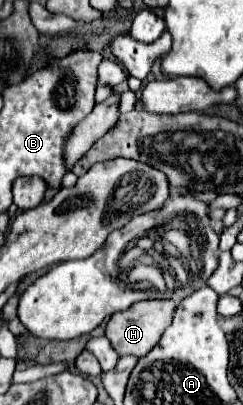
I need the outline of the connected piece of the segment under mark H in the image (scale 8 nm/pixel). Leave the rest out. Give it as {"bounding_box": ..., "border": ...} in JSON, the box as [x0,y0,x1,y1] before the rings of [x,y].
{"bounding_box":[105,299,175,357],"border":[[[173,299],[139,301],[133,307],[111,315],[111,319],[107,321],[107,327],[105,327],[105,335],[107,335],[107,339],[111,341],[111,345],[115,347],[115,351],[119,355],[143,357],[143,355],[147,355],[159,343],[163,331],[171,325],[173,311],[175,311],[175,301]]]}

